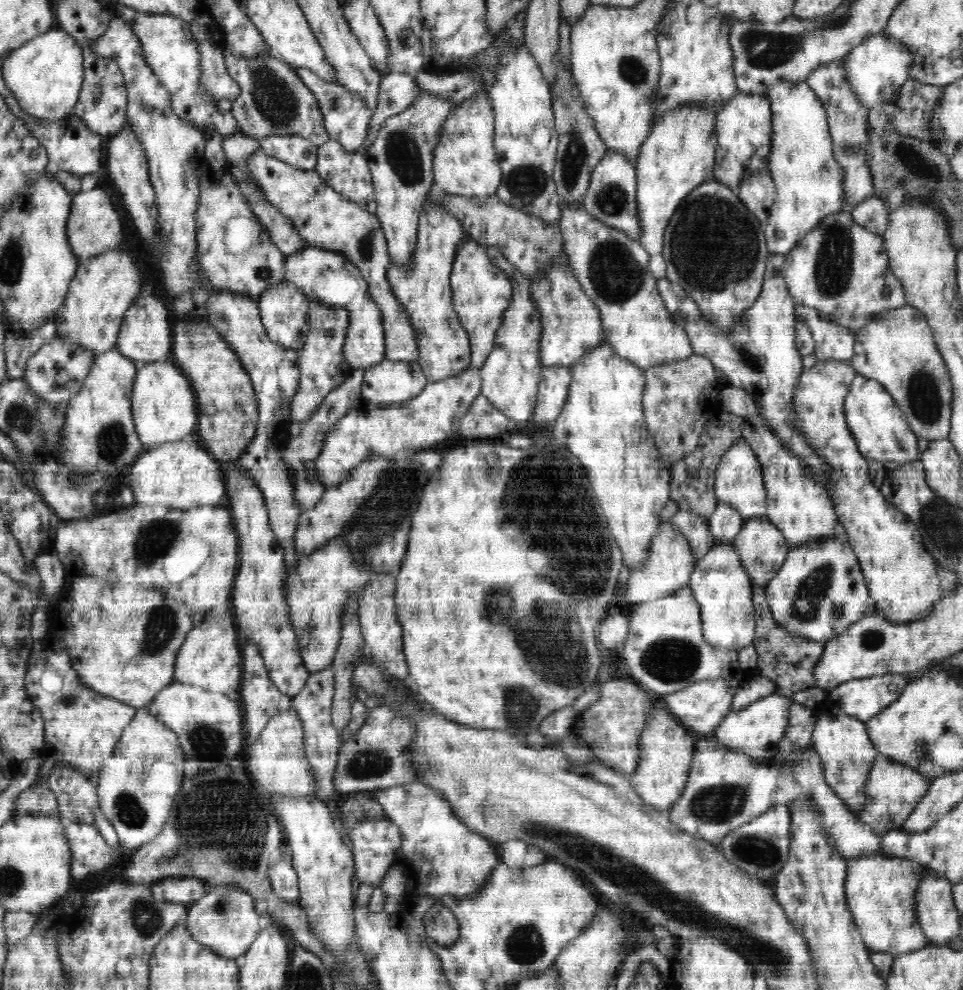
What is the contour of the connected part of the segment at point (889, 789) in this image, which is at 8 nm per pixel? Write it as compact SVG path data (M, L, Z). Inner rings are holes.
M878 754L872 768L870 768L866 786L864 786L864 793L866 793L870 803L867 803L862 810L857 812L858 819L870 825L872 831L880 836L884 836L891 830L900 829L916 808L916 804L928 792L930 782L932 782L930 777L922 775L916 769L906 767Z

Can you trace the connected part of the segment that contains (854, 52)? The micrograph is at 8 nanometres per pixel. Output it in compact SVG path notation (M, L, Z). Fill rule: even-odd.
M884 33L869 36L868 40L855 46L844 57L844 75L852 87L852 93L864 107L872 108L883 100L888 100L898 92L909 79L908 72L912 68L912 53L904 43Z

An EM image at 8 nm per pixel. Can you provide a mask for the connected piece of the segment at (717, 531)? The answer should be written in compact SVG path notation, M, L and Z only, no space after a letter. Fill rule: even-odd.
M718 503L708 517L710 532L716 541L732 542L744 522L742 514L726 503Z

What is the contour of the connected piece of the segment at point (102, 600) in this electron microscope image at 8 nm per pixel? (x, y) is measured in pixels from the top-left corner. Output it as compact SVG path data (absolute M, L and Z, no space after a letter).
M78 575L69 578L66 604L60 615L64 624L64 647L70 655L72 667L86 687L104 696L110 696L134 708L146 707L164 687L174 682L174 664L185 636L191 631L190 607L170 596L146 587L110 583L96 576Z

